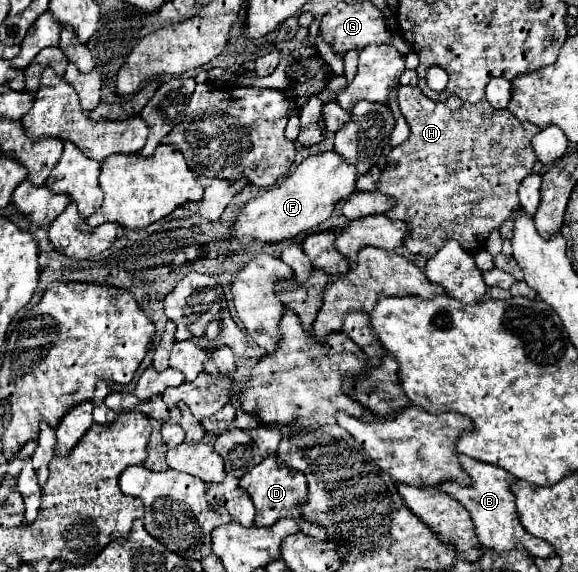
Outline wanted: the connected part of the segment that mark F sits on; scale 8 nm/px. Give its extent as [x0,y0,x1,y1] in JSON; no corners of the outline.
[233,152,357,242]

